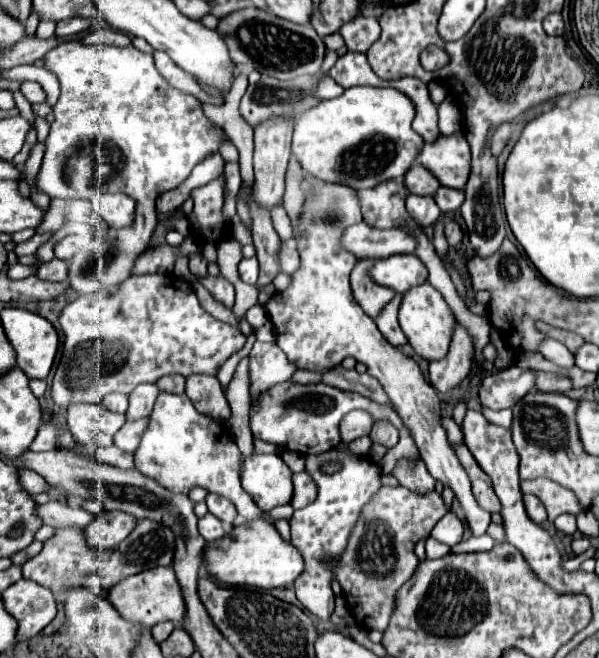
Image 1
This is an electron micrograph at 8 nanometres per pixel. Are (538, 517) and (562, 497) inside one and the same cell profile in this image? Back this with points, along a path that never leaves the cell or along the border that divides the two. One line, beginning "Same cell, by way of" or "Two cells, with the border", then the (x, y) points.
Two cells, with the border (523, 495), (535, 494), (536, 496), (538, 496), (538, 498), (540, 498), (540, 500), (544, 503), (544, 506), (546, 507), (548, 519)

